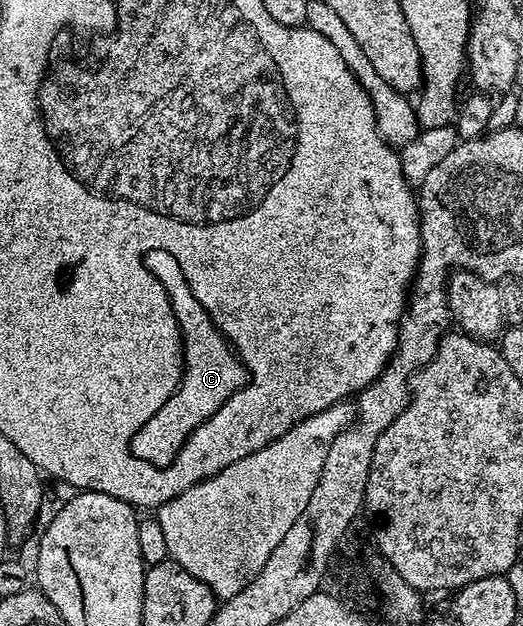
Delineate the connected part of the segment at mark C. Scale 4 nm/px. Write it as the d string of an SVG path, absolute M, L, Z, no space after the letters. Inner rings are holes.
M150 249L144 260L145 267L164 284L168 308L176 316L181 330L183 372L176 392L165 401L164 407L156 412L156 416L152 416L152 420L148 420L148 424L144 424L140 432L136 432L130 442L130 453L140 460L148 460L148 464L169 466L188 436L192 436L192 432L200 428L204 420L211 418L221 404L226 403L241 386L246 385L248 375L245 364L238 357L238 351L219 332L200 300L192 292L176 258L164 249Z

